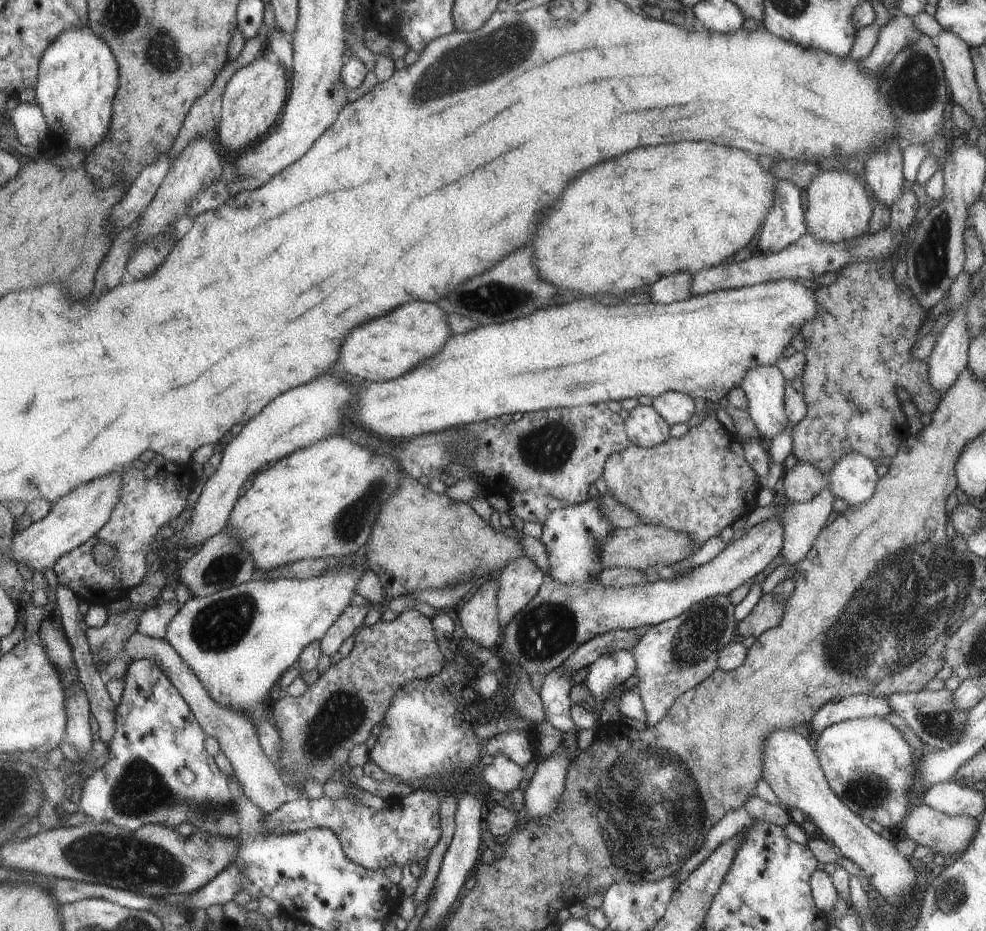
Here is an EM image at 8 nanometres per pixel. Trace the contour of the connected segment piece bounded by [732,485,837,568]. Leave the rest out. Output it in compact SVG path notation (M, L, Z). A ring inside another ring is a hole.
M825 485L822 490L814 497L810 502L799 503L799 502L781 502L776 501L773 504L758 507L756 511L751 512L747 515L747 522L742 528L735 528L732 540L741 538L750 528L756 524L762 522L762 520L770 520L770 518L778 518L782 528L784 528L783 548L780 557L775 561L771 568L776 568L778 561L782 560L785 564L796 564L803 558L806 558L806 554L810 552L812 544L818 534L822 532L822 529L828 524L828 518L832 512L834 500L836 500L832 490Z

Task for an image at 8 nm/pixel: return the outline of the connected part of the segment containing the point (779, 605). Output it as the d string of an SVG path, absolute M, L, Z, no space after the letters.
M776 591L762 594L752 612L740 622L739 633L745 638L762 635L772 627L777 627L785 618L786 600L778 600Z

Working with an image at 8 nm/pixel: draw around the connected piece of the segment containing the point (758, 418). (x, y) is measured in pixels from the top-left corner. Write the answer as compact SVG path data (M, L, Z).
M775 365L753 366L741 387L748 398L748 412L759 440L772 440L788 424L784 396L787 380Z

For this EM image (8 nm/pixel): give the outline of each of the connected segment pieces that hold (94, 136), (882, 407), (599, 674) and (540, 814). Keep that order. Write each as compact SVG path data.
M90 27L70 28L46 52L36 93L50 126L66 138L68 148L88 154L112 128L120 87L121 68L112 46Z
M876 260L852 262L837 270L840 276L832 288L819 285L814 291L818 296L818 316L801 328L807 342L802 380L809 414L793 425L792 453L798 461L816 466L825 475L848 453L859 452L870 460L897 454L900 441L910 435L908 420L894 396L898 388L912 394L910 398L921 414L933 413L943 396L930 384L929 364L910 356L926 310L908 292L908 286L900 288L896 284L889 260L880 270L876 274Z
M619 650L605 654L588 665L583 685L590 690L590 694L594 694L596 702L606 702L612 688L623 684L637 668L637 658L632 651Z
M562 742L554 750L550 758L538 763L533 777L529 780L530 784L524 794L524 806L526 806L525 821L534 818L544 818L552 814L564 792L566 775L572 760L579 756L580 749L569 753L568 748Z

